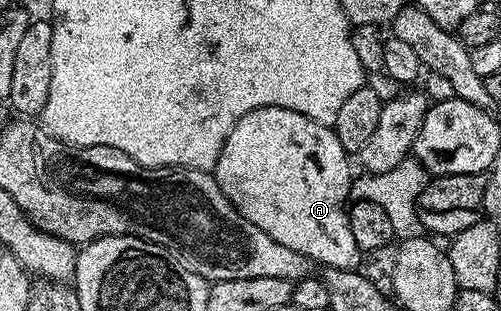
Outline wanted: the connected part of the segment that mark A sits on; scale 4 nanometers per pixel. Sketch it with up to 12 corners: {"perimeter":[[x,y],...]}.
{"perimeter":[[268,106],[212,175],[315,265],[354,270],[350,160],[331,125]]}

